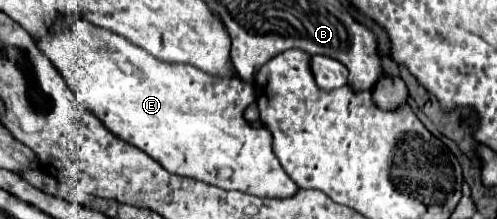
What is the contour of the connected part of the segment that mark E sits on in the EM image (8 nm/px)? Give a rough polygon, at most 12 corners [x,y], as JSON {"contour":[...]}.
{"contour":[[75,19],[33,41],[77,113],[169,173],[297,185],[255,89]]}

